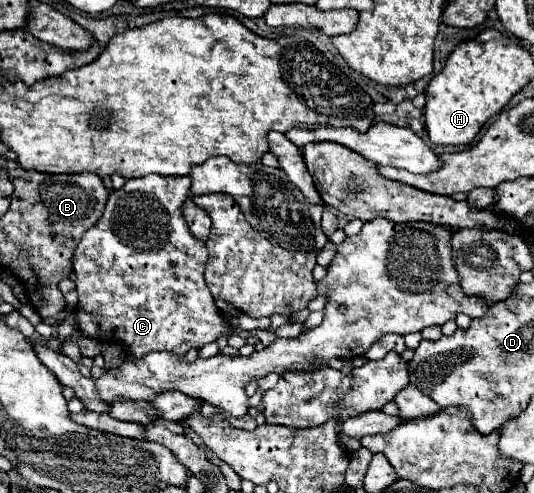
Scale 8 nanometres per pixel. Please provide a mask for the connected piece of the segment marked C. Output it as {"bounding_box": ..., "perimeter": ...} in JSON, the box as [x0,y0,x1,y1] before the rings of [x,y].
{"bounding_box":[72,175,240,359],"perimeter":[[[146,175],[128,179],[122,189],[110,193],[102,219],[82,235],[72,257],[78,291],[74,313],[78,329],[86,337],[100,343],[118,343],[128,357],[140,359],[152,351],[170,351],[184,357],[190,349],[200,349],[222,335],[230,337],[240,331],[240,327],[230,327],[214,305],[204,281],[208,249],[204,241],[190,233],[182,217],[182,203],[190,197],[190,183],[190,177]]]}

